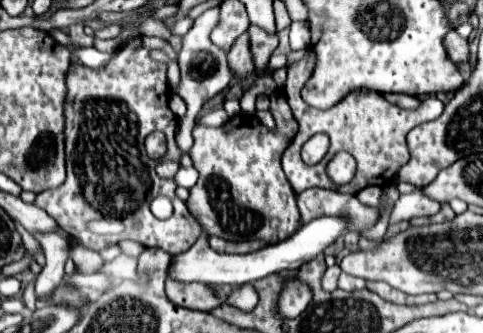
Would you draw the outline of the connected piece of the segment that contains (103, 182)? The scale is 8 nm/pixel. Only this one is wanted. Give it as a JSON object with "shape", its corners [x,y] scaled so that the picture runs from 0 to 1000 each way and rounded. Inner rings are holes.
{"shape":[[[282,108],[269,114],[248,156],[224,186],[224,198],[186,210],[166,186],[149,186],[145,210],[137,222],[137,547],[124,565],[91,571],[75,589],[75,619],[95,631],[128,691],[145,703],[145,715],[161,721],[174,745],[186,745],[195,757],[207,757],[232,733],[244,733],[253,721],[282,721],[302,745],[335,745],[340,757],[364,769],[373,757],[385,757],[418,697],[418,679],[410,661],[393,643],[385,613],[364,589],[364,547],[360,541],[335,541],[323,523],[327,480],[306,480],[298,456],[298,414],[331,390],[348,414],[348,462],[340,480],[377,474],[377,450],[364,432],[360,390],[364,390],[364,354],[348,324],[348,288],[352,264],[344,246],[344,192],[311,180],[306,156],[331,144],[352,174],[364,174],[360,144],[331,120],[331,114],[306,114],[306,108]],[[327,583],[344,583],[360,607],[360,643],[348,661],[327,661],[311,637],[311,607]],[[195,661],[240,661],[253,673],[253,691],[240,703],[199,703],[182,691],[182,673]]]}

